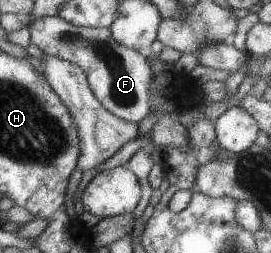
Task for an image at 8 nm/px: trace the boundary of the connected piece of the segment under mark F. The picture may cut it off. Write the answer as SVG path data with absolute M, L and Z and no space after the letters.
M60 16L35 17L29 23L31 43L48 56L79 65L87 75L96 99L116 117L139 123L151 111L151 89L154 87L149 61L138 50L120 45L109 28L75 26Z

